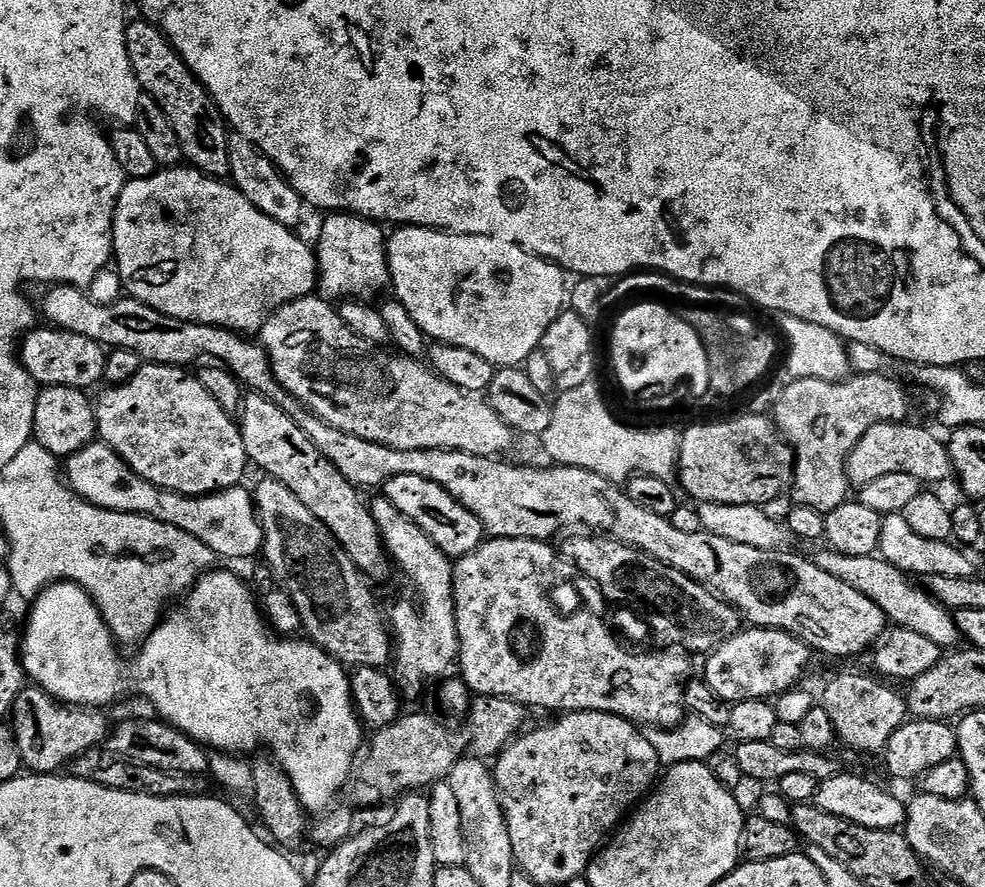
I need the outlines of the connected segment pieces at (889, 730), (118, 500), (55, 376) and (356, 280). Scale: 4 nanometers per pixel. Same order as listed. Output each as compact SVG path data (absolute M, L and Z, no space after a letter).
M848 672L845 676L834 677L824 692L822 706L826 714L830 714L830 722L834 722L839 743L845 744L852 752L883 753L894 730L898 730L898 726L902 726L910 716L905 697L887 688L892 686L883 679L872 676L855 676Z
M93 442L66 460L66 483L84 500L111 512L134 512L138 516L159 517L162 490L146 478L134 474L128 463L109 444Z
M36 326L24 337L18 348L18 355L24 368L35 378L37 385L44 388L53 388L54 386L66 386L67 388L83 388L92 390L96 383L101 383L106 374L106 362L108 361L108 352L103 344L94 342L90 338L82 338L82 334L66 332L62 328L55 326Z
M333 212L323 217L324 225L320 228L320 245L315 245L316 262L318 265L318 292L321 297L333 298L332 296L344 296L340 298L368 298L371 292L380 292L392 283L390 266L388 265L388 236L385 229L377 224L375 220L369 220L367 216L356 216L352 212Z

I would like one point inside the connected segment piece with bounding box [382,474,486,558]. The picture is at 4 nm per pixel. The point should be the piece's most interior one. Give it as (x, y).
(457, 532)

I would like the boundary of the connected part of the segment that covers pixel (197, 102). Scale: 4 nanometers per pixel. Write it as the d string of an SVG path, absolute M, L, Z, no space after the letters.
M143 18L129 23L126 27L126 48L130 54L130 64L138 78L141 89L162 106L166 118L178 134L184 160L202 174L213 176L215 180L227 181L230 170L230 129L224 122L224 115L212 101L212 95L198 82L198 78L186 66L175 46L168 41L164 31L156 24Z

